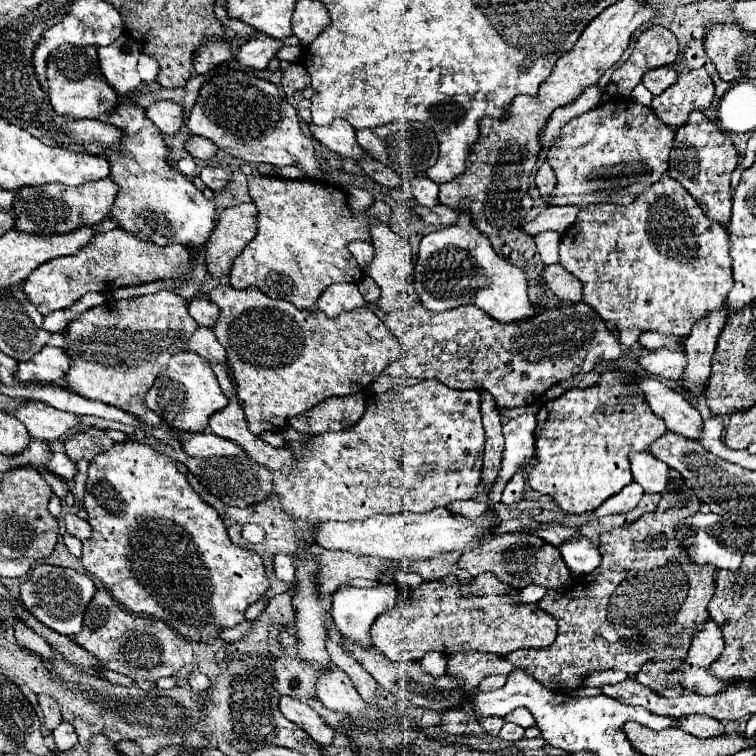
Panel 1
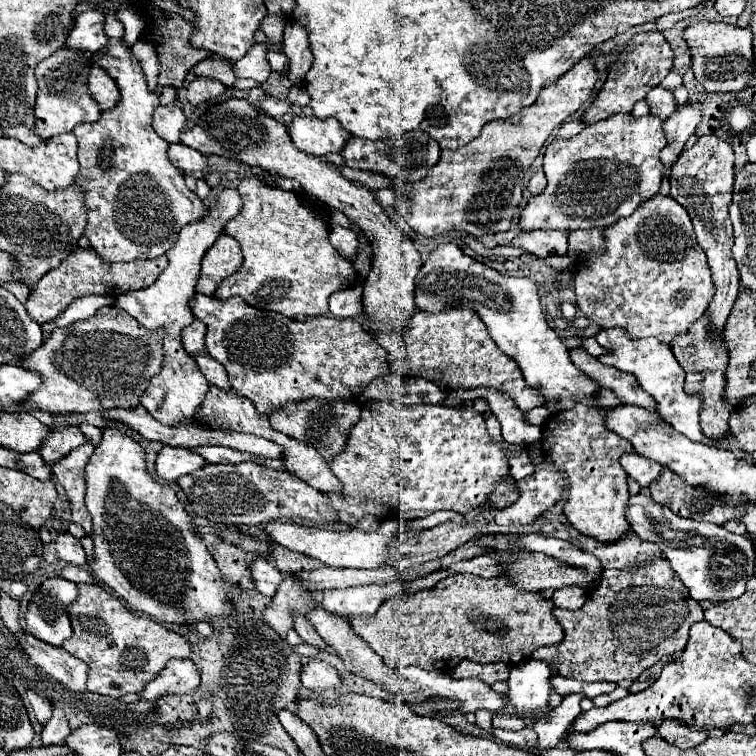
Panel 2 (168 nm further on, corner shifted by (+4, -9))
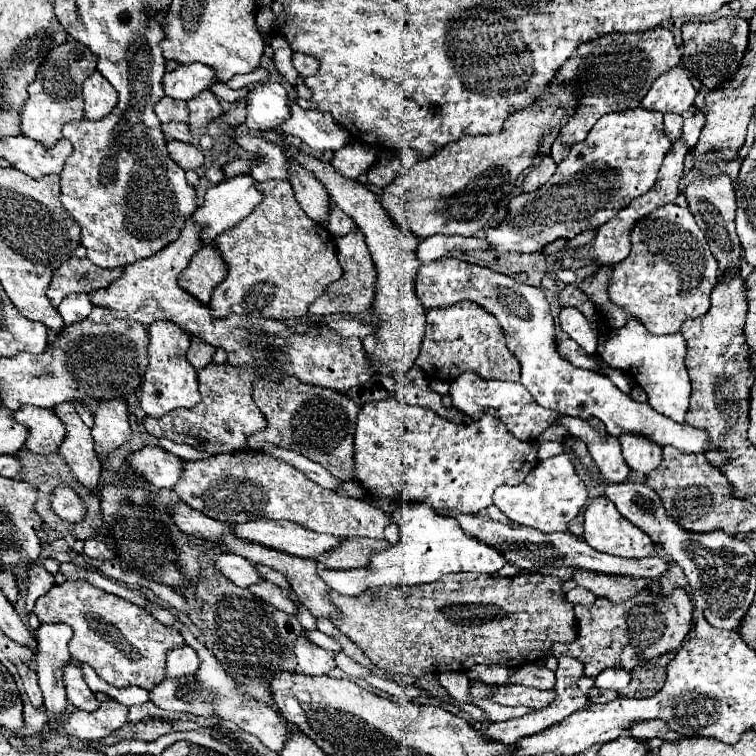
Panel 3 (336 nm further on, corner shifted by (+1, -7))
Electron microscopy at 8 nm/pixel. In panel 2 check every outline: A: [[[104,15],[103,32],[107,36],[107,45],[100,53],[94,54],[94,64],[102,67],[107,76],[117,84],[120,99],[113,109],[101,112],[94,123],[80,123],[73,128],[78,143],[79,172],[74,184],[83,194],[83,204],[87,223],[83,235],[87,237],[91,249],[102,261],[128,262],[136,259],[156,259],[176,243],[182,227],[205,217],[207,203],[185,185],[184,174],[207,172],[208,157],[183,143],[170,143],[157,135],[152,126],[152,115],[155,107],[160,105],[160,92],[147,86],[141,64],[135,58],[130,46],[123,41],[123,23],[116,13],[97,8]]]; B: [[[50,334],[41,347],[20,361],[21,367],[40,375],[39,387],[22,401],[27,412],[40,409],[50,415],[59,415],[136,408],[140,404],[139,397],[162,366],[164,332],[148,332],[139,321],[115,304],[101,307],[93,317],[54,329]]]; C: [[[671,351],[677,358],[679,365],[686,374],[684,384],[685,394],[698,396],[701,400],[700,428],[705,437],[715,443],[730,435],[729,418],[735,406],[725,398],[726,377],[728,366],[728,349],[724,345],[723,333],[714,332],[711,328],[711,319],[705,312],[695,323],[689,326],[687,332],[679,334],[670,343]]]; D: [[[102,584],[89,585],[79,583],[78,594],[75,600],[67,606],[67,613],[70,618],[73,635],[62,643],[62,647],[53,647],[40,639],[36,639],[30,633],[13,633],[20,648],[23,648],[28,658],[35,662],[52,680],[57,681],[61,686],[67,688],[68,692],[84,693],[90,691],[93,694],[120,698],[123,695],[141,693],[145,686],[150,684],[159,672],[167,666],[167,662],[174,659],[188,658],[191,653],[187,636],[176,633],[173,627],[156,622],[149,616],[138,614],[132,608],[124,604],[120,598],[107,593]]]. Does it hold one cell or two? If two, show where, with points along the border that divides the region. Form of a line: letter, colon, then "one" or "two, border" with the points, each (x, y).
A: two, border (168, 144), (168, 159), (184, 173)
B: one
C: one
D: two, border (61, 648), (80, 658), (87, 666), (86, 689)

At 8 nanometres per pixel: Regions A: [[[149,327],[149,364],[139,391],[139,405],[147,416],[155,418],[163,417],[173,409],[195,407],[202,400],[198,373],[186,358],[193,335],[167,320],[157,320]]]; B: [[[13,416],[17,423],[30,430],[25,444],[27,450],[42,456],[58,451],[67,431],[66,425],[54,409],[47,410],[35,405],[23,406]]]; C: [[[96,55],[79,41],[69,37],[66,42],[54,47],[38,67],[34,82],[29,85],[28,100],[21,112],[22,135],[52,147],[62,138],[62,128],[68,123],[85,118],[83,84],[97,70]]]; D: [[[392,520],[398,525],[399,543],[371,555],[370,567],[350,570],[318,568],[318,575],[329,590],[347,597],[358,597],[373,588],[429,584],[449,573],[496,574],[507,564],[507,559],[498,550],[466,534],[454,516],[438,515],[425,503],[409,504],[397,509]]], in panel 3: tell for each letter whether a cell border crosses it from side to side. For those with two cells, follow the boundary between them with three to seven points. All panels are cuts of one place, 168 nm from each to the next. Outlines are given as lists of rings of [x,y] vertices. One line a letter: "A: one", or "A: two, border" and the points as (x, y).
A: one
B: one
C: one
D: one

